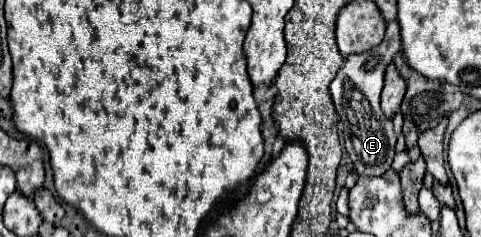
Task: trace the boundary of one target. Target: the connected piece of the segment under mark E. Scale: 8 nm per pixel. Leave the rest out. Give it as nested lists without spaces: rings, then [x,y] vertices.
[[[394,19],[386,25],[384,41],[372,51],[350,55],[344,61],[342,69],[338,71],[336,79],[330,83],[330,93],[344,133],[344,147],[358,175],[366,175],[366,177],[382,175],[390,169],[394,159],[396,133],[392,129],[392,121],[380,109],[380,91],[382,91],[384,71],[392,63],[394,55],[398,53],[400,53],[400,27],[398,21]]]

